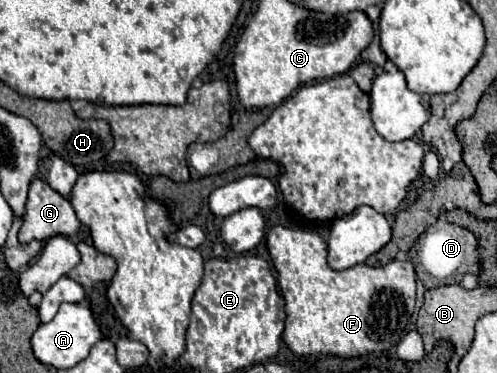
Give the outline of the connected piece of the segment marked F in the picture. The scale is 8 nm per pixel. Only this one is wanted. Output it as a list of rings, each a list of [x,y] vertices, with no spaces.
[[[283,225],[273,227],[267,233],[267,249],[277,269],[277,281],[285,297],[285,331],[283,341],[295,355],[339,355],[355,357],[367,351],[391,349],[407,331],[409,319],[415,309],[415,269],[411,261],[393,259],[385,267],[363,265],[355,269],[335,271],[327,263],[327,243],[319,233],[289,229]]]

